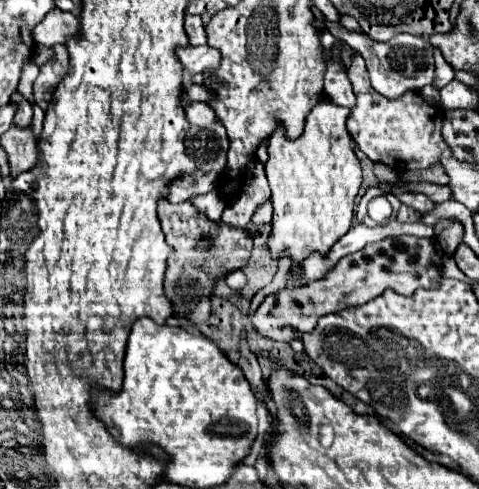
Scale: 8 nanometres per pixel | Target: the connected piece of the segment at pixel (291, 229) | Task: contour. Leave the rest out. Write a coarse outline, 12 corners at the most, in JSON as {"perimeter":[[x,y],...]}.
{"perimeter":[[320,97],[268,141],[272,237],[296,271],[348,233],[362,183],[350,109]]}

